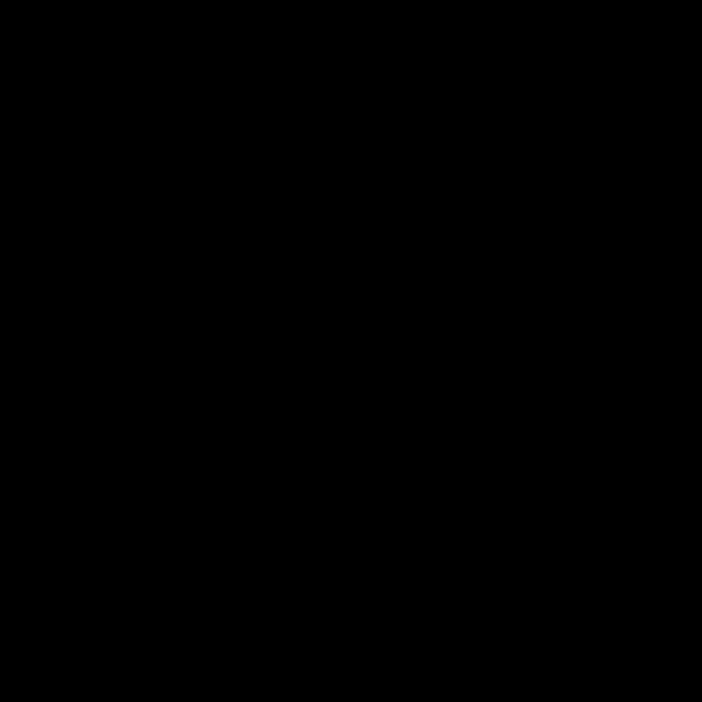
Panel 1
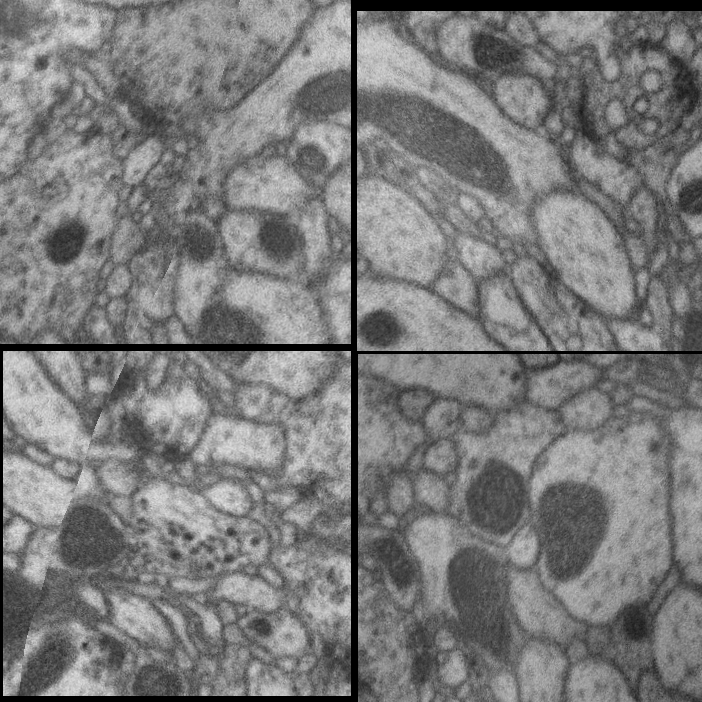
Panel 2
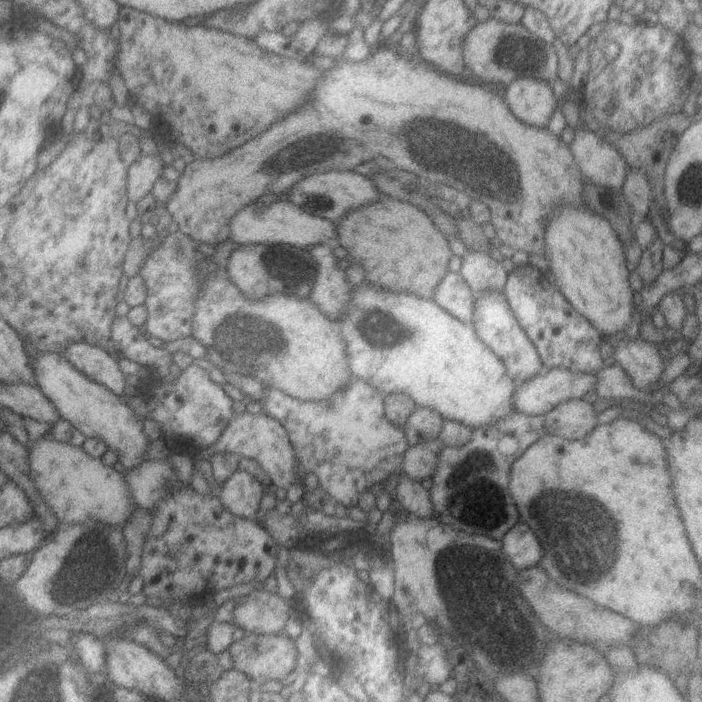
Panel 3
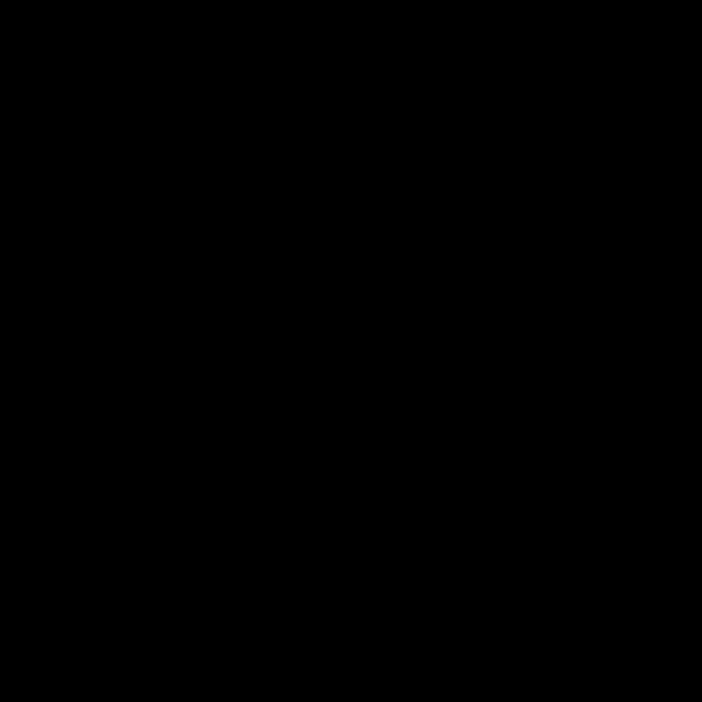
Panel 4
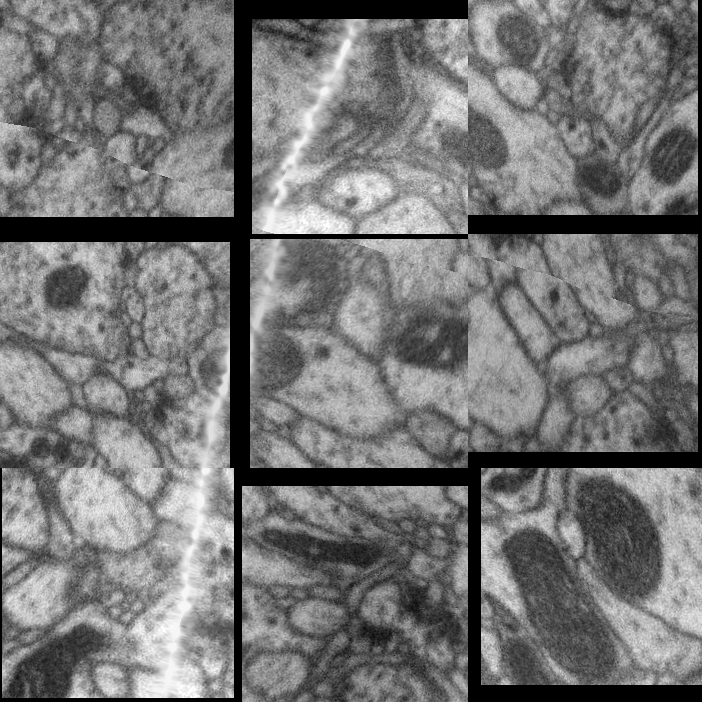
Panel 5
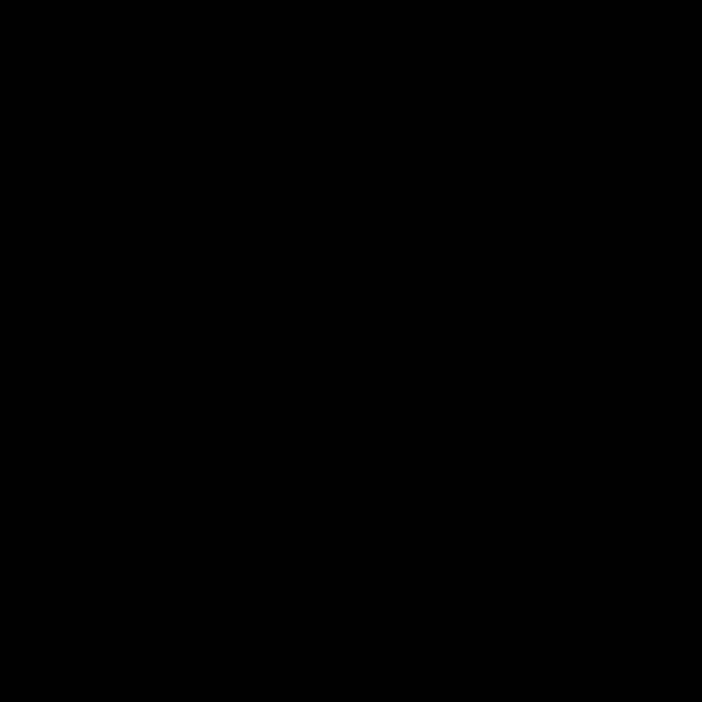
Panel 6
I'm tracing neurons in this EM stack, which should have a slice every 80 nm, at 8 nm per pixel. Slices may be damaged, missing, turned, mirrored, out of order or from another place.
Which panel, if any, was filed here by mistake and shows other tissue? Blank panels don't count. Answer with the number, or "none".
none

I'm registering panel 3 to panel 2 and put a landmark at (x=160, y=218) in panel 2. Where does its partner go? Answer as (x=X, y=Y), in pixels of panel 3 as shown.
(x=168, y=230)

